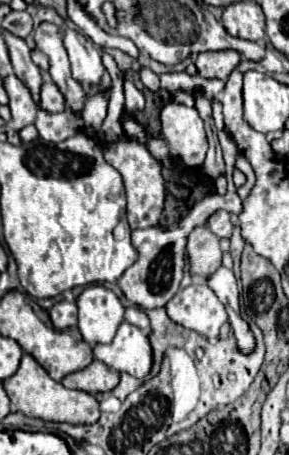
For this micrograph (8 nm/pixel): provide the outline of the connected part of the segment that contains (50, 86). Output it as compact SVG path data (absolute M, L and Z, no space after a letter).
M43 83L39 93L39 109L49 113L61 113L65 109L65 101L55 83Z

